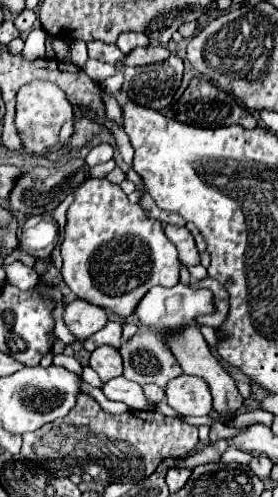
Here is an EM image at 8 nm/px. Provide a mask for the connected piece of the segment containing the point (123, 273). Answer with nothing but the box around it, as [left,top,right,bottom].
[61,179,181,317]

